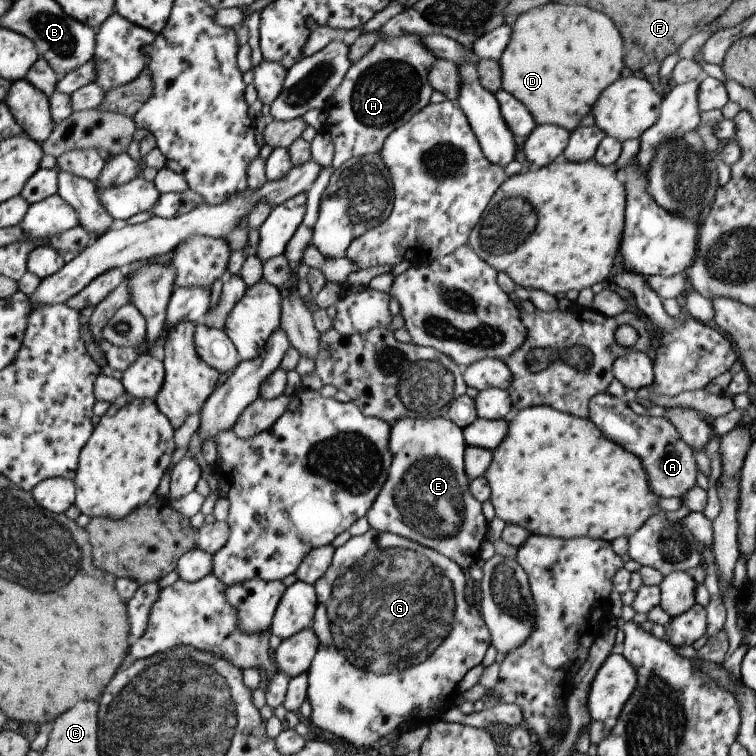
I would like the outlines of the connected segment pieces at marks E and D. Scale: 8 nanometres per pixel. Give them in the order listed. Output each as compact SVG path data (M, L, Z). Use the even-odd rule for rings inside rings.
M409 417L399 418L390 426L388 452L391 452L390 468L378 496L364 517L368 526L378 532L389 532L429 548L467 572L468 568L479 561L478 550L486 540L488 522L481 512L481 503L469 494L470 480L463 470L463 450L465 444L461 428L449 418Z
M549 1L538 8L521 12L511 24L511 36L501 50L498 64L500 88L511 94L531 114L536 125L551 124L571 133L583 116L590 113L597 96L620 78L623 44L617 28L604 14L584 5L565 5Z

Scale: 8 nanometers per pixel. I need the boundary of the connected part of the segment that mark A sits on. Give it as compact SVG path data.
M601 392L595 394L592 398L589 398L589 403L587 404L587 418L588 420L602 433L602 436L617 444L620 448L626 450L630 454L637 457L637 460L643 466L643 472L645 472L647 486L649 490L659 498L673 498L681 497L683 494L687 494L687 490L691 486L696 484L697 476L697 464L695 464L695 459L691 448L681 440L675 426L666 420L665 417L646 417L637 416L626 404L624 397L615 398L607 392Z

